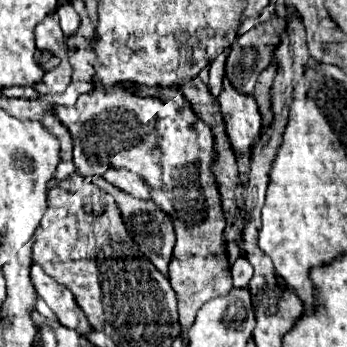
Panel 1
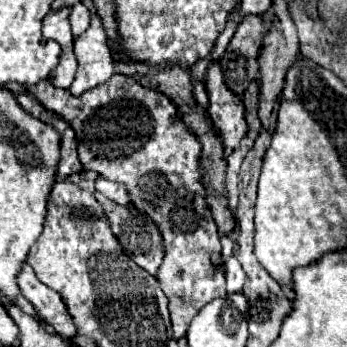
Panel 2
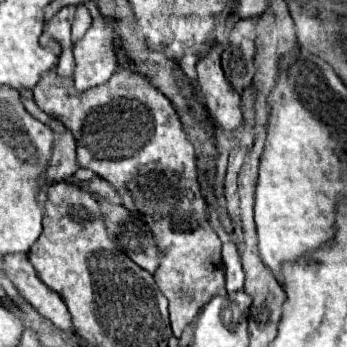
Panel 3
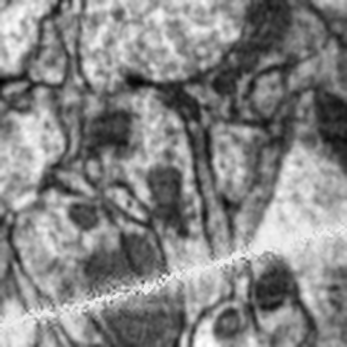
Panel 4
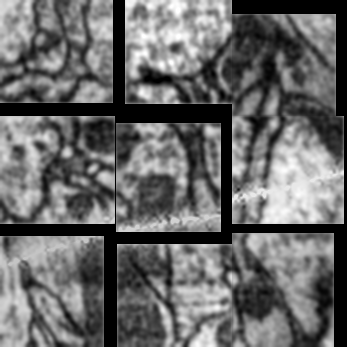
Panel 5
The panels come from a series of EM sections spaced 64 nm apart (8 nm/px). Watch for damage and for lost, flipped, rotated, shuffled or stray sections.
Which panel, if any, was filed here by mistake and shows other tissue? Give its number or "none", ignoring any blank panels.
none

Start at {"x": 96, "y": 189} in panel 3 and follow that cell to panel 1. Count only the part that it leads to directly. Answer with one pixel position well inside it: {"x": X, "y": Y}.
{"x": 128, "y": 183}

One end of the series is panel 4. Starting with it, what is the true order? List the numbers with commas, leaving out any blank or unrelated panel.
4, 5, 1, 2, 3

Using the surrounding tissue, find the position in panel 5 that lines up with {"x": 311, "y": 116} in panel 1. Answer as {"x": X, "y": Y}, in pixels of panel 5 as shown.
{"x": 294, "y": 119}

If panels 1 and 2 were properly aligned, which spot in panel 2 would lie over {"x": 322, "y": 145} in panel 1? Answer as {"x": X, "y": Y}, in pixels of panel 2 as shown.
{"x": 315, "y": 152}

